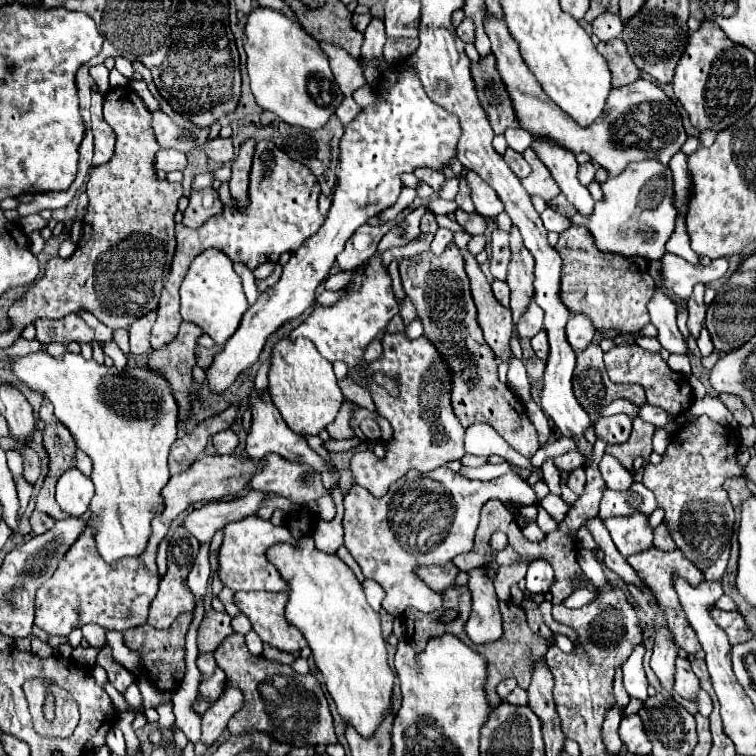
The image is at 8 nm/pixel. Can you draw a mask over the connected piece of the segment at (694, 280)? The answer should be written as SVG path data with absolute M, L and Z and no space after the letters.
M664 254L662 266L664 266L662 268L664 288L676 292L680 298L688 298L692 294L694 284L710 284L722 278L726 274L728 260L718 258L712 260L708 266L694 266L680 256Z

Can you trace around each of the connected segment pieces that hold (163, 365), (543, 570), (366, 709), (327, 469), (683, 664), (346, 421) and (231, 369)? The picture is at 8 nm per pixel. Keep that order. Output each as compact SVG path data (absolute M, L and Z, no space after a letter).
M182 322L174 344L162 350L154 350L154 354L150 354L150 366L158 368L166 376L166 380L172 384L172 388L176 390L174 398L180 406L182 420L186 420L190 414L188 390L192 384L192 368L196 364L194 348L200 336L202 336L202 330L198 326L190 322Z
M534 560L528 566L528 574L526 574L526 588L530 592L538 592L538 594L546 594L550 590L554 582L554 572L550 568L550 564L546 564L544 560Z
M306 536L298 546L276 544L270 548L268 558L290 584L286 618L308 640L314 662L326 680L326 690L336 702L338 714L344 724L352 726L362 738L374 736L384 714L392 710L394 688L394 672L388 666L378 612L366 602L354 572L338 556L314 548L314 536Z
M252 396L252 430L248 434L248 442L246 442L246 452L250 458L262 458L270 452L276 452L280 454L282 458L290 460L290 462L298 462L298 464L306 464L310 468L314 468L320 476L322 476L322 484L324 488L330 492L334 486L338 486L340 482L340 472L330 466L318 452L314 452L306 440L302 440L302 436L298 436L296 432L292 432L288 428L288 424L282 420L282 414L278 412L278 408L270 402L270 396L262 396L262 400L258 400L256 396Z
M678 658L676 660L676 684L674 684L674 692L688 700L688 702L696 702L696 694L700 690L700 682L696 678L696 674L690 668L690 662L686 658Z
M344 398L338 416L334 418L334 422L330 422L330 424L326 426L330 438L334 438L334 440L354 438L354 430L352 430L352 426L350 426L350 420L352 420L352 412L354 412L356 408L358 408L358 404L354 404L354 402L350 402L348 398Z
M406 60L394 62L386 74L380 74L378 84L372 90L376 94L376 104L362 108L344 128L344 136L340 140L338 184L324 226L318 234L306 240L306 244L292 252L280 280L272 288L260 292L256 304L246 310L238 332L230 336L224 350L214 358L206 372L210 390L224 392L240 372L248 370L258 360L264 342L272 332L312 306L318 284L328 276L336 256L344 250L346 240L372 216L396 204L404 188L400 174L414 172L416 168L444 170L450 160L456 158L454 148L462 134L458 118L424 96L418 74Z

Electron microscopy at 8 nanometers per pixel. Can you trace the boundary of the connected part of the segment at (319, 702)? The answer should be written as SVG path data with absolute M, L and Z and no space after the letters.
M230 634L214 652L218 666L226 672L226 686L236 686L244 694L244 706L236 712L228 724L230 734L266 732L278 742L290 742L294 746L318 746L334 744L334 724L328 710L328 700L312 674L298 674L290 666L252 656L244 644L242 634Z

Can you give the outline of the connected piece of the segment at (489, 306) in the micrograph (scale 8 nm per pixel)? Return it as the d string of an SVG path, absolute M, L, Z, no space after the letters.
M470 252L464 254L464 262L466 262L466 266L464 266L466 274L470 278L472 296L474 296L476 308L478 308L478 322L480 322L480 328L484 332L484 340L494 350L494 354L498 358L508 362L510 338L514 332L512 312L510 312L510 308L502 306L494 298L486 276L482 274L476 258Z

